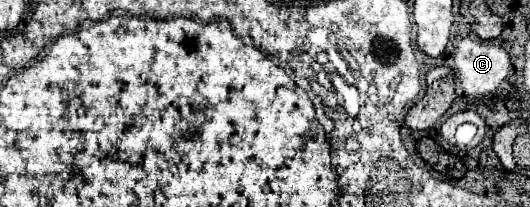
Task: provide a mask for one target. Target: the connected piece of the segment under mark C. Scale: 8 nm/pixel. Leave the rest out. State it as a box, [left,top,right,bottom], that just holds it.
[454,40,510,96]

